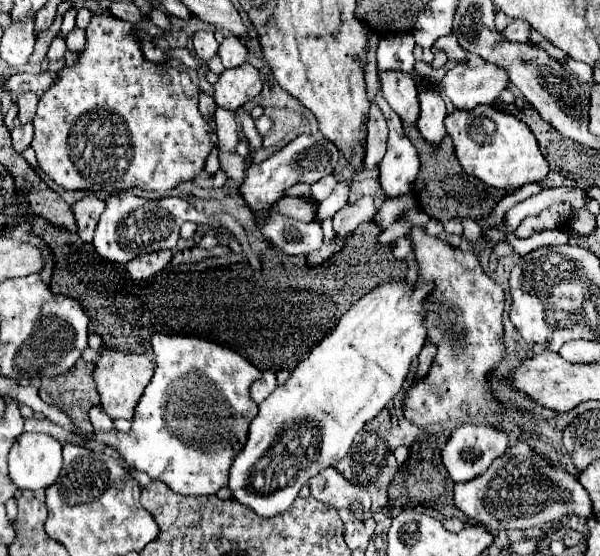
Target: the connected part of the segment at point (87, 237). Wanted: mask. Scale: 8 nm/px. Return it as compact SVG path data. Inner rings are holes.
M88 195L88 197L80 199L72 207L74 217L76 217L76 225L78 225L78 235L82 237L82 241L86 241L86 243L92 241L96 223L98 223L100 215L104 213L104 207L106 207L106 203L98 197L94 197L94 195Z

